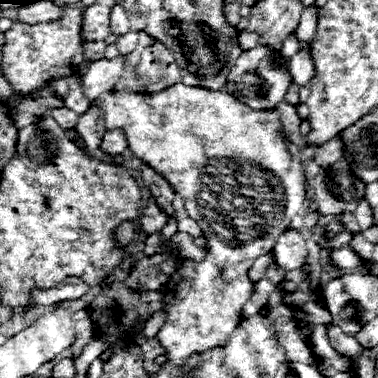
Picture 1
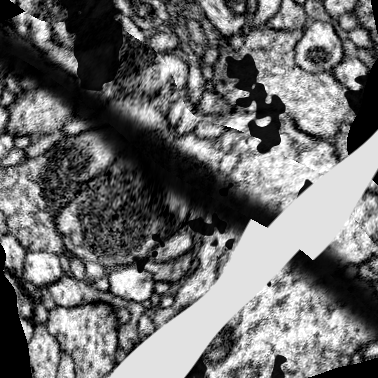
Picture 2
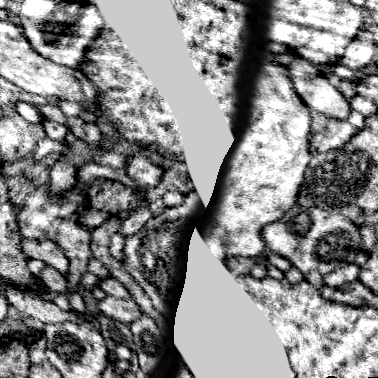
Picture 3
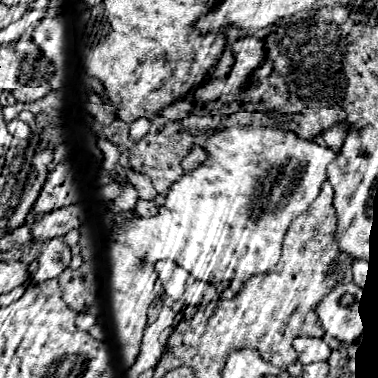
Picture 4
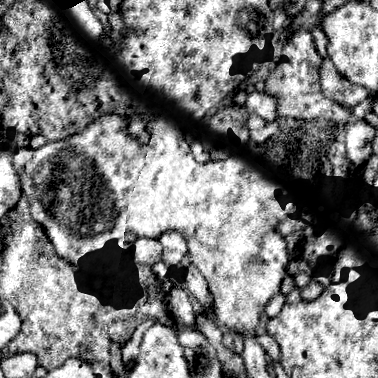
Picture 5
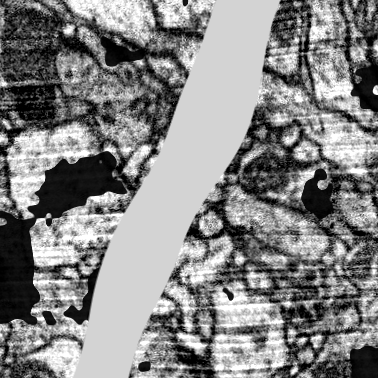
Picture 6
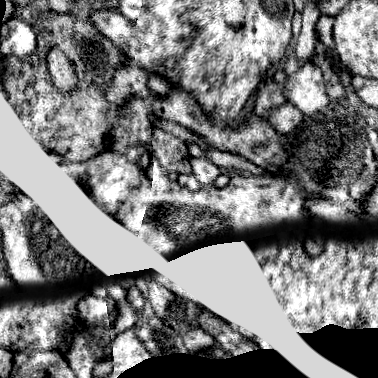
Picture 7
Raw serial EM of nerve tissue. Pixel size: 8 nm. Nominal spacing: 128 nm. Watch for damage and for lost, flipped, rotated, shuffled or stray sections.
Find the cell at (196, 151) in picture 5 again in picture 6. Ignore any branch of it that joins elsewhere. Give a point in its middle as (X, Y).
(211, 224)

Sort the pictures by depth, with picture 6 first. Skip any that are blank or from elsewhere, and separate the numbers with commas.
6, 4, 5, 7, 2, 1, 3

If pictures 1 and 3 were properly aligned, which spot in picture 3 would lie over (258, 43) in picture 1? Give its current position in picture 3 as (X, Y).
(349, 241)

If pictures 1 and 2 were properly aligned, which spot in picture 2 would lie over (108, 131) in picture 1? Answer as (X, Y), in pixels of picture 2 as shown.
(175, 258)

